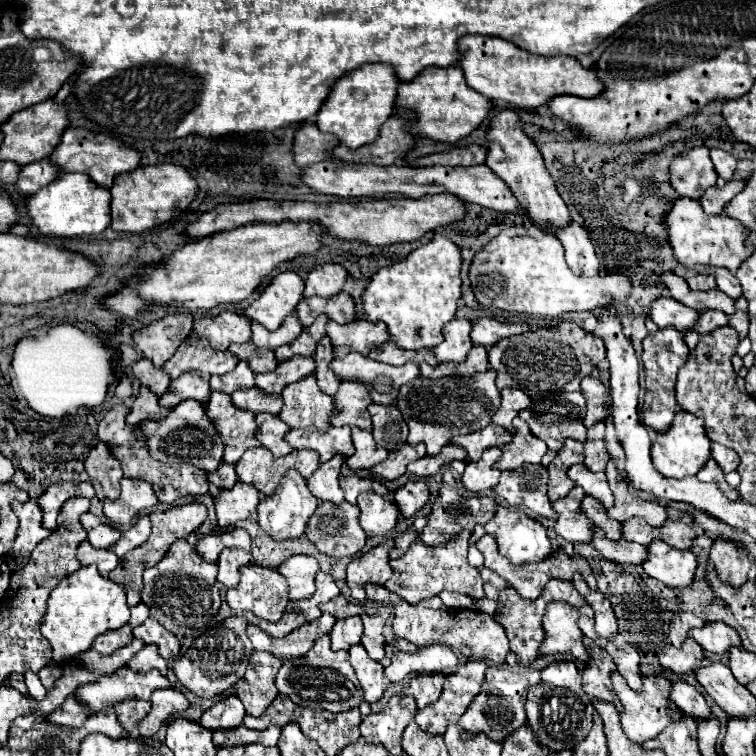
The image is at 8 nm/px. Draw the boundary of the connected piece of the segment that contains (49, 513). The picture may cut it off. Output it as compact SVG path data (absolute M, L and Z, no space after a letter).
M58 482L46 488L46 492L38 498L38 506L44 512L44 528L56 530L56 516L62 504L74 496L94 496L94 486L90 482Z

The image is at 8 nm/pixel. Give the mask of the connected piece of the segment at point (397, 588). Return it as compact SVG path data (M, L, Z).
M462 530L444 546L426 546L424 542L416 540L410 544L408 552L396 560L390 560L392 578L384 584L390 592L404 598L408 604L418 604L428 596L438 596L442 590L454 590L472 598L484 598L482 578L474 566L468 564L468 538L470 532Z

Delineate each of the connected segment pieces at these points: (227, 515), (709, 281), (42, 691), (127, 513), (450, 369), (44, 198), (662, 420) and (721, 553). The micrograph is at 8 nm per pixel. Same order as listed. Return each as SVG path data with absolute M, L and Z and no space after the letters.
M238 482L234 488L218 488L218 492L214 492L218 524L224 528L238 520L252 518L258 502L260 502L260 492L256 492L252 484Z
M698 274L698 276L690 276L688 280L688 286L692 290L712 290L716 288L716 278L712 274Z
M31 671L24 673L25 683L28 688L28 692L37 701L42 700L46 694L47 690L44 688L41 682L31 682Z
M122 478L122 492L118 500L104 500L104 516L118 524L126 526L134 520L134 516L158 502L152 486L144 480L130 480Z
M474 346L464 364L444 362L444 364L438 364L438 366L430 366L430 364L422 362L420 370L422 370L422 376L428 376L428 378L472 376L474 372L486 372L488 370L488 352L486 352L484 346Z
M62 172L56 182L44 186L28 198L28 212L42 234L52 236L90 236L100 234L110 226L110 200L108 188L98 186L84 174Z
M662 328L656 334L648 334L644 338L644 372L646 372L646 394L644 394L644 408L642 408L642 418L644 424L650 426L656 432L666 432L674 420L674 410L676 410L676 396L674 396L674 386L676 386L676 374L684 360L688 360L688 346L680 332L676 328Z
M724 536L716 538L712 548L710 548L710 560L716 566L718 576L732 584L740 586L748 578L748 568L750 568L750 556L738 552L738 548Z

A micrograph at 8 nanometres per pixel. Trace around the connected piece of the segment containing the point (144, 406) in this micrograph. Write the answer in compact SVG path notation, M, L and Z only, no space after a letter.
M142 386L138 398L136 398L134 404L132 404L130 416L126 418L128 424L134 426L134 424L140 424L140 422L144 422L144 420L162 420L162 418L166 418L170 410L168 410L168 408L162 408L162 406L158 404L158 400L160 400L160 396L156 396L156 394L150 392L146 386Z

